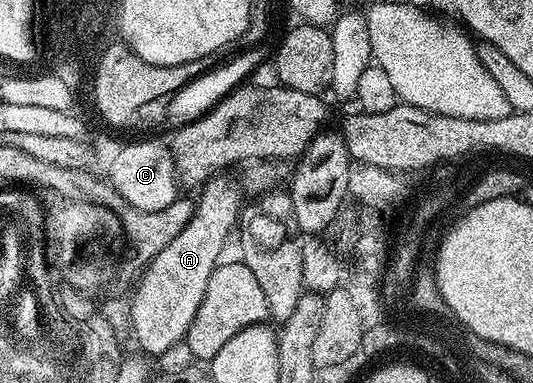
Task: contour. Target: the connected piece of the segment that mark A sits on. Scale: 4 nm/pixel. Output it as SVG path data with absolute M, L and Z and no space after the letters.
M218 174L205 183L196 200L195 213L183 232L153 258L144 270L130 308L130 322L139 346L146 352L163 356L188 335L198 306L206 292L210 274L221 261L230 232L237 227L242 201L237 186L227 175Z

